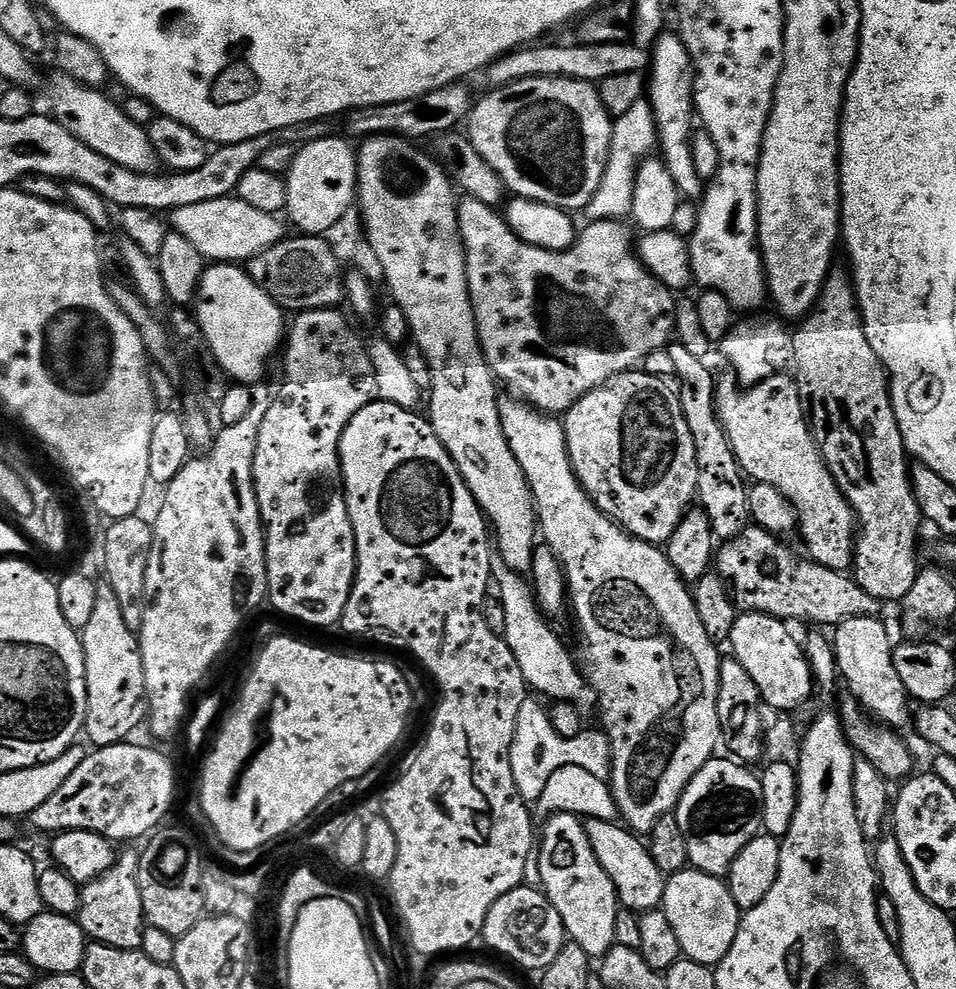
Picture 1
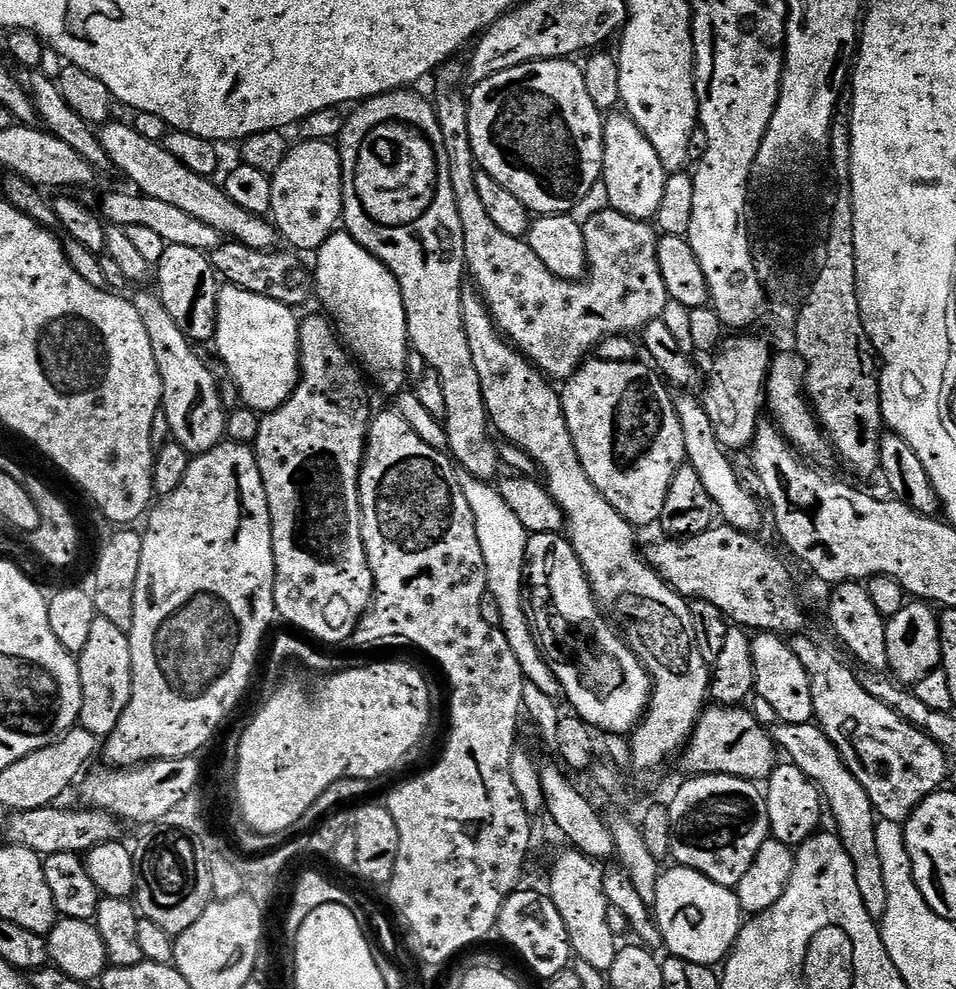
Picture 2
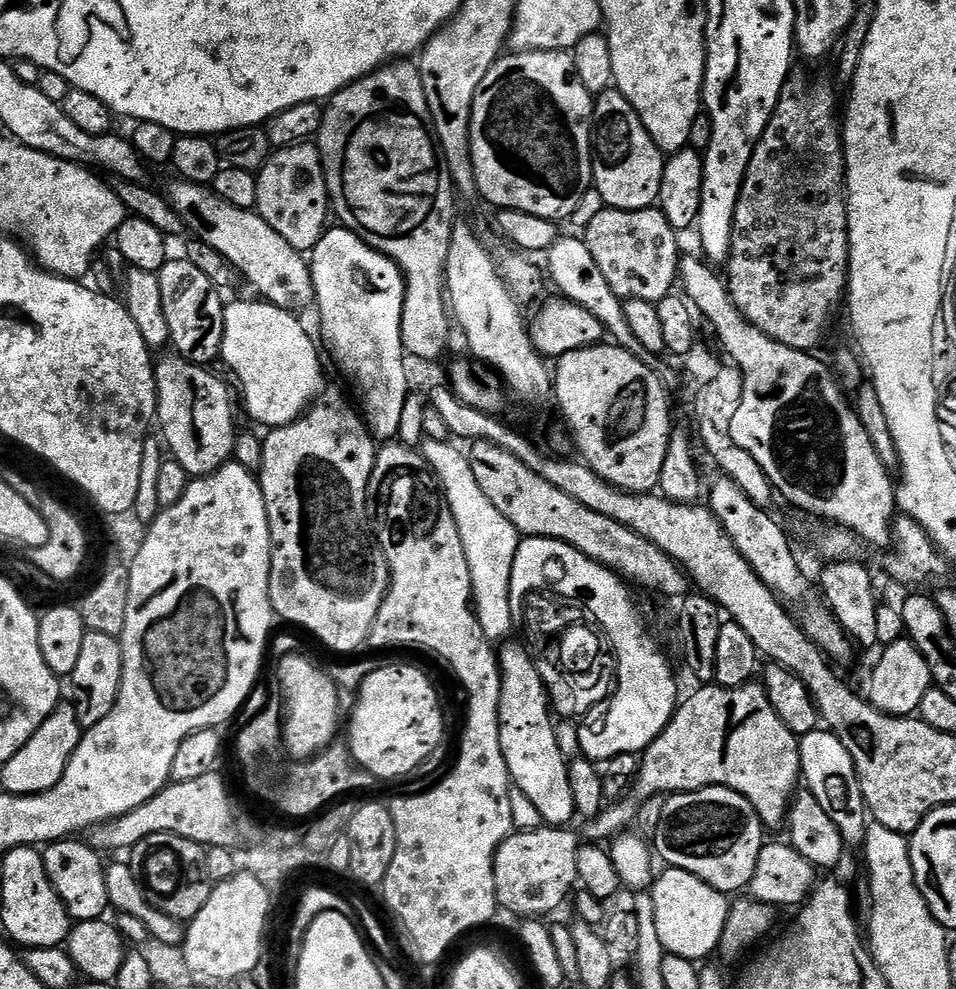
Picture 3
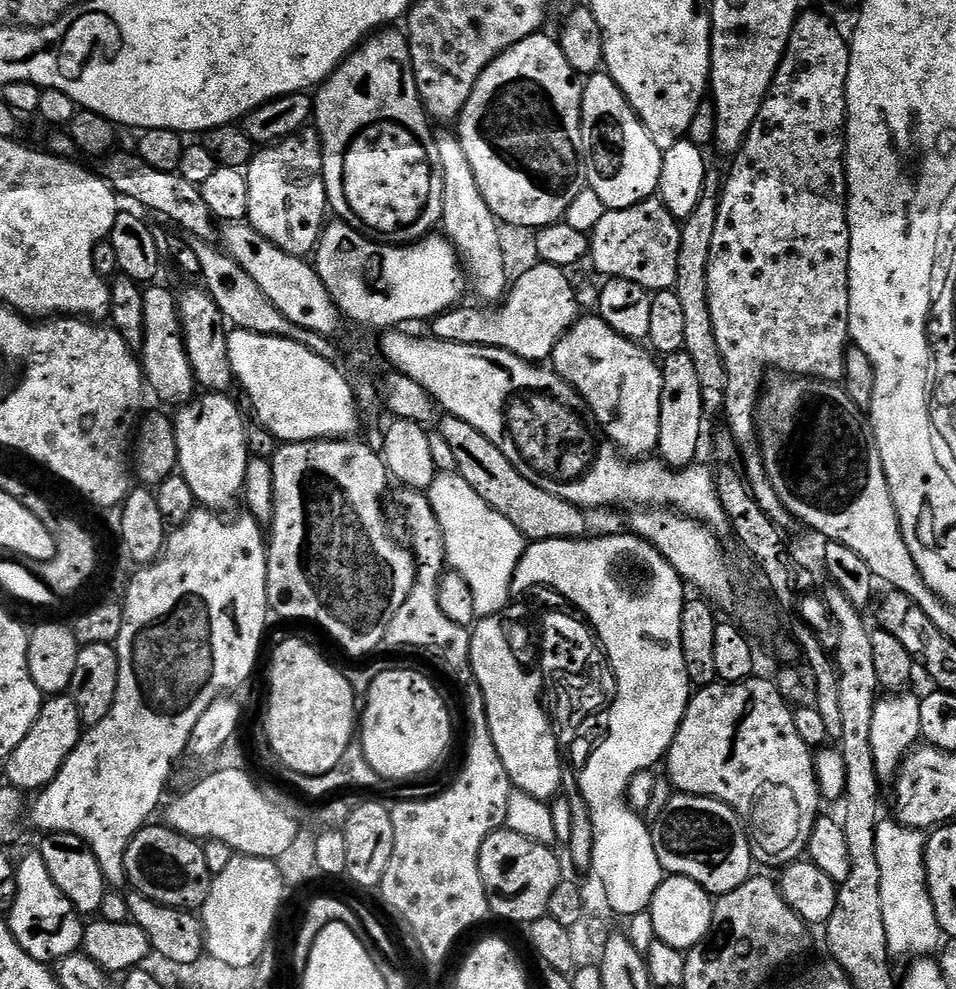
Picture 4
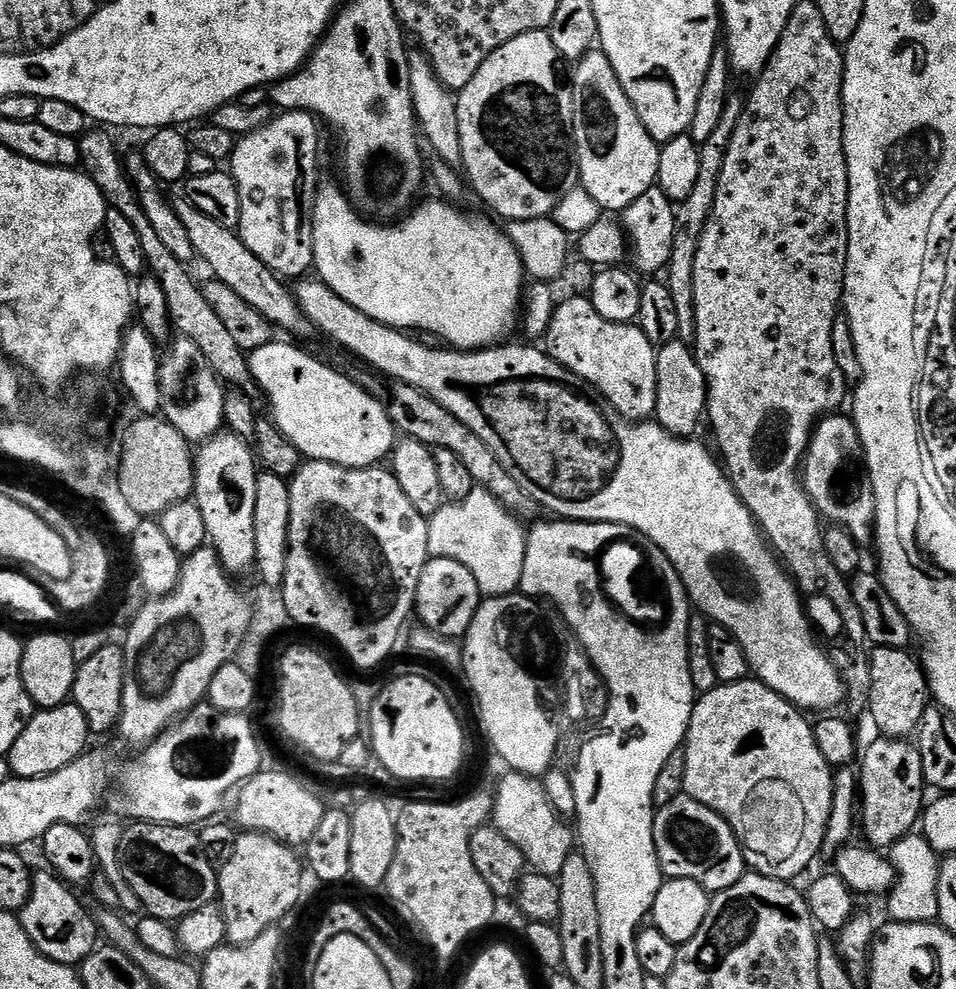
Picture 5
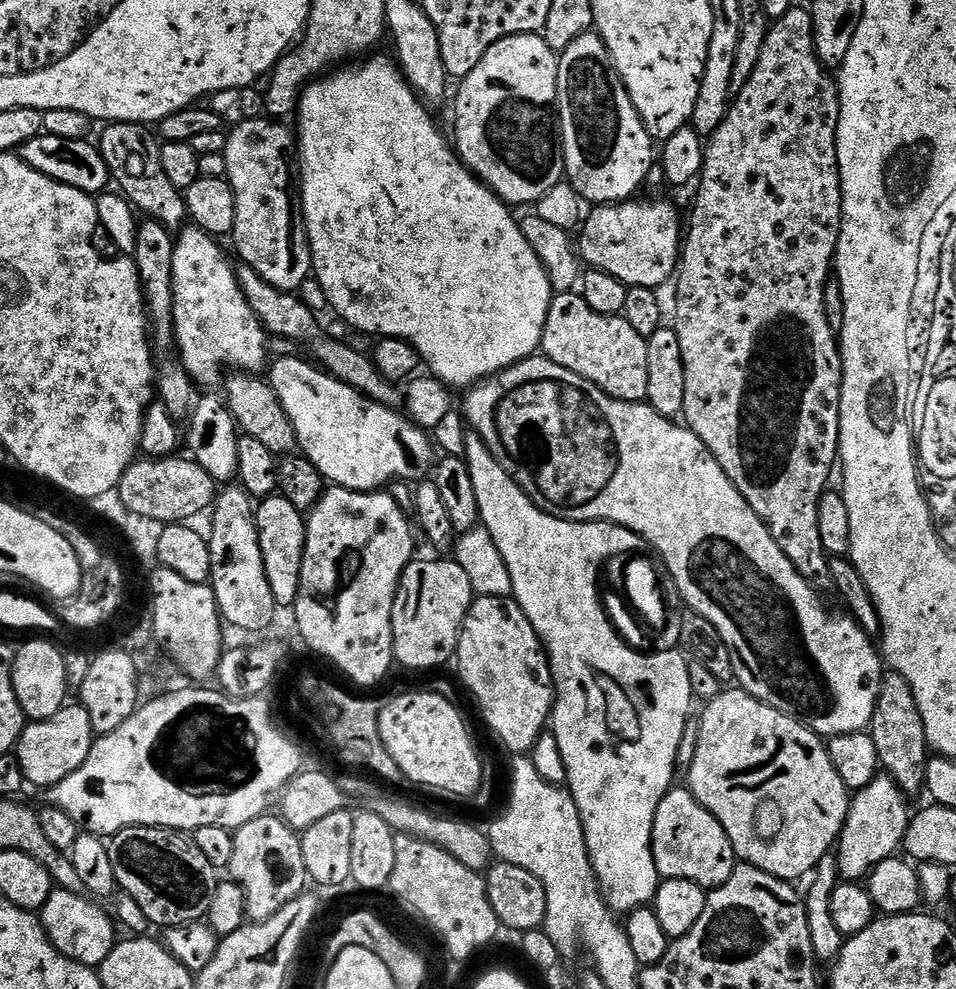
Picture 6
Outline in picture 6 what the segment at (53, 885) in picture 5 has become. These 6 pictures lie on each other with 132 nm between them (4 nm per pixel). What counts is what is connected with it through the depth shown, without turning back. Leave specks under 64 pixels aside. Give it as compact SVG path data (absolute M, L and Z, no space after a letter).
M53 887L46 906L38 913L51 944L66 958L94 969L99 969L100 964L106 962L106 954L110 954L118 942L113 917L109 913L108 917L98 905L95 899L87 895Z

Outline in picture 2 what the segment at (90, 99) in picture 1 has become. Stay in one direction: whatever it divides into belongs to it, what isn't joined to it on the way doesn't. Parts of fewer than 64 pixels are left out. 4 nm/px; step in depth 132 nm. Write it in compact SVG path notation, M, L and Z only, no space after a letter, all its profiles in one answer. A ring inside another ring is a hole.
M109 122L99 129L98 135L106 154L112 160L112 167L120 171L129 180L131 187L137 193L158 198L158 202L167 202L178 210L190 214L190 218L198 218L198 222L206 222L206 226L214 226L221 237L237 240L251 248L275 249L278 244L278 233L271 223L263 216L255 216L242 206L230 202L223 187L215 179L194 174L187 166L182 166L174 154L170 154L163 143L142 138L131 123L116 124ZM216 183L216 184L215 184ZM277 240L277 244L276 244Z

